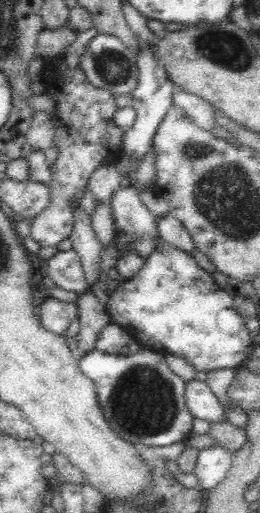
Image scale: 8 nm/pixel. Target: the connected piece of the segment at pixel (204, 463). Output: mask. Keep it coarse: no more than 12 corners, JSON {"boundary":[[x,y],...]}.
{"boundary":[[219,446],[198,451],[193,474],[203,493],[219,485],[232,452]]}

